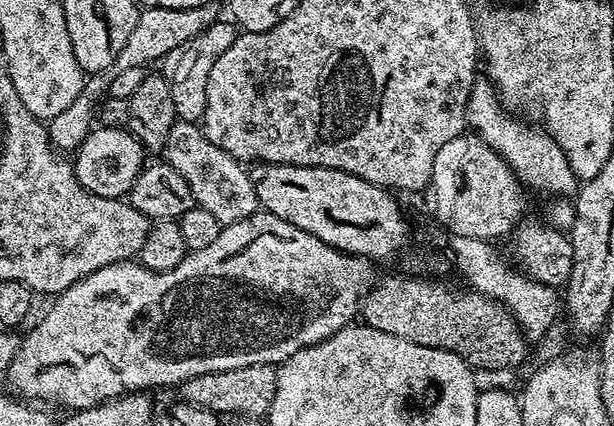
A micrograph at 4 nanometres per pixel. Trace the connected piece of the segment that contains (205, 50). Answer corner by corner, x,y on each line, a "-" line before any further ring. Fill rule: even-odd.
230,20
214,21
201,35
189,39
189,43
181,43
181,47
173,47
169,55
165,55
161,62
163,78
169,83
169,92
173,95
173,107
176,118
180,121
202,122
205,111
205,87
209,83
209,71
213,71
213,63
233,47
237,36
237,29

